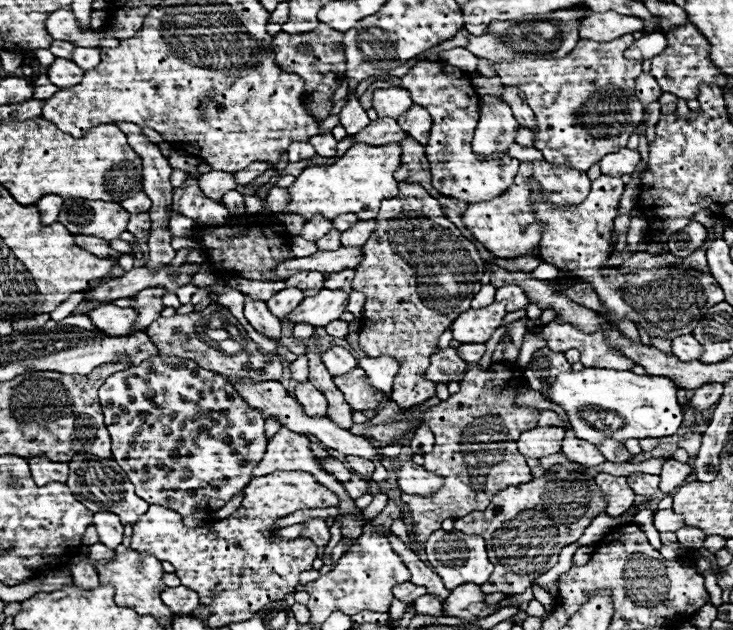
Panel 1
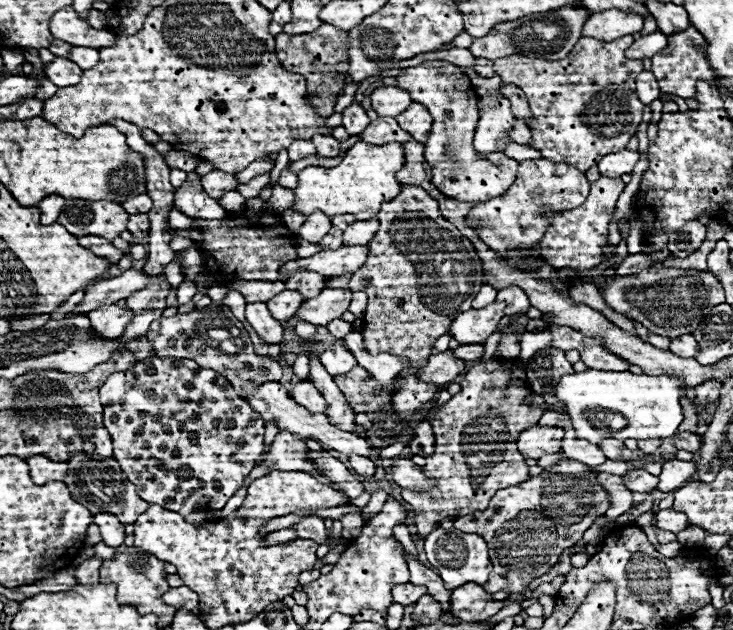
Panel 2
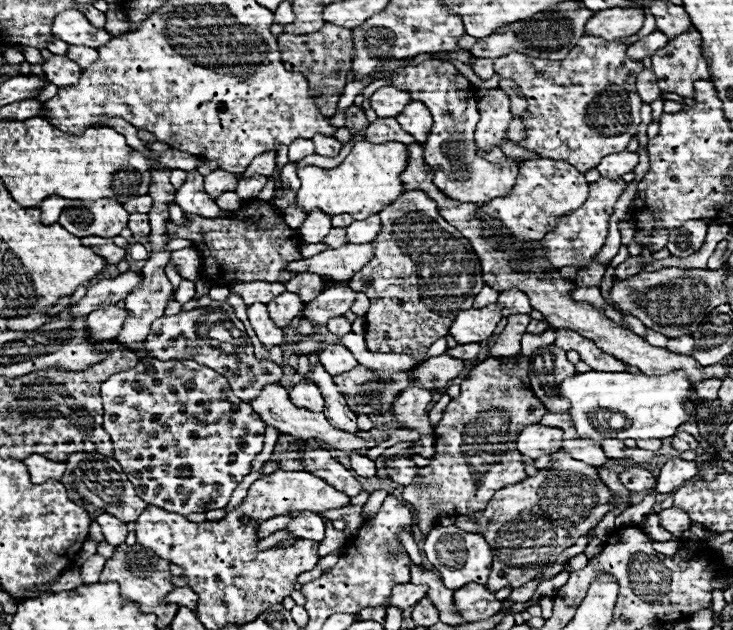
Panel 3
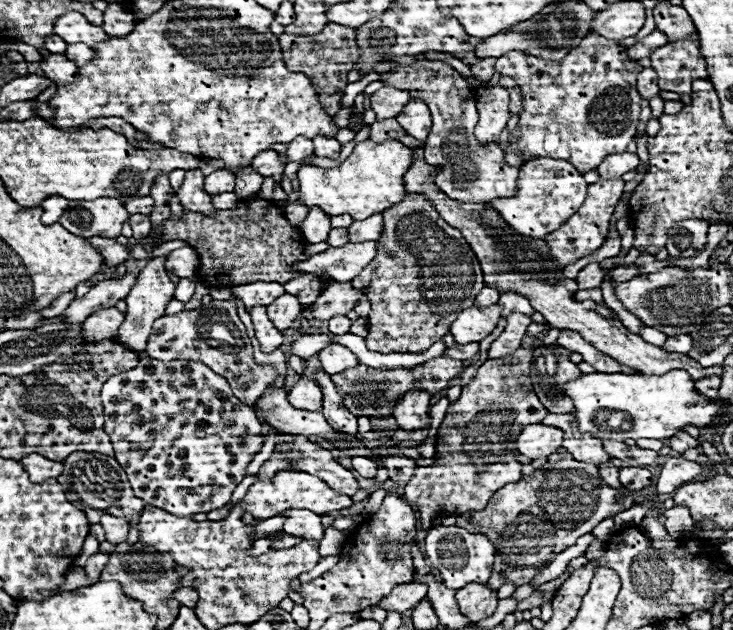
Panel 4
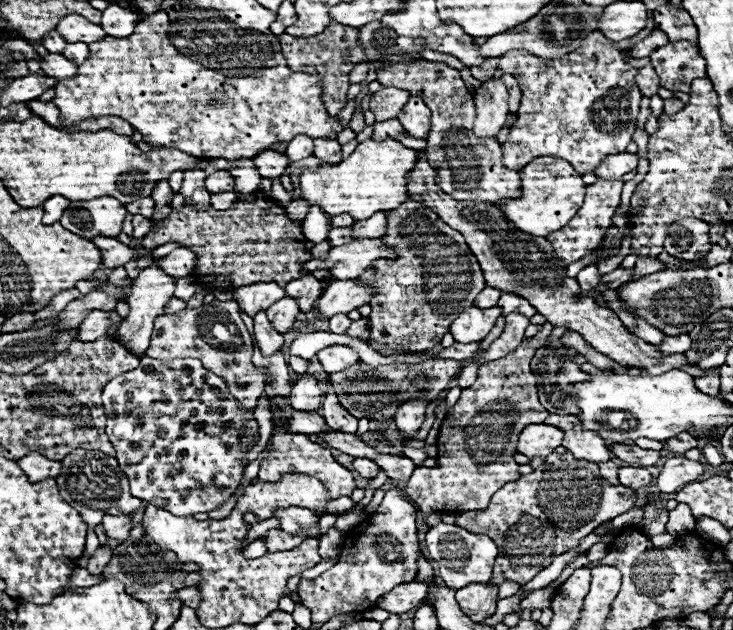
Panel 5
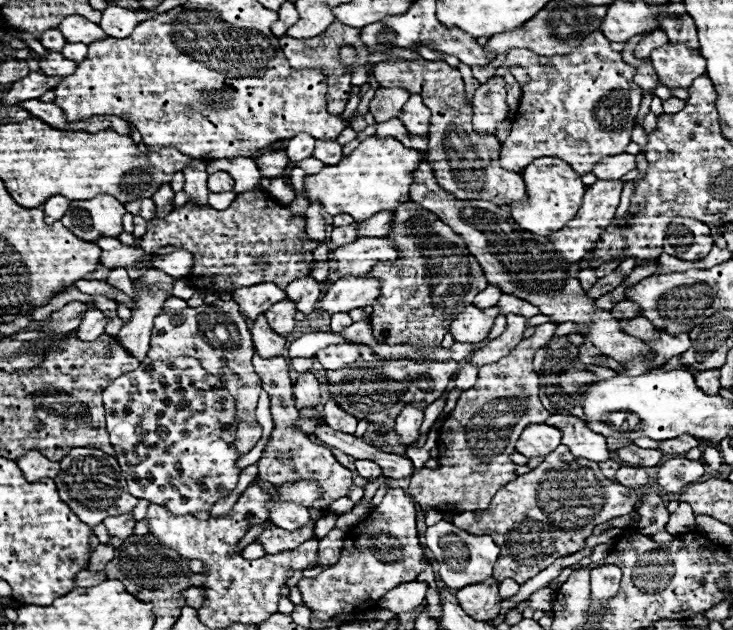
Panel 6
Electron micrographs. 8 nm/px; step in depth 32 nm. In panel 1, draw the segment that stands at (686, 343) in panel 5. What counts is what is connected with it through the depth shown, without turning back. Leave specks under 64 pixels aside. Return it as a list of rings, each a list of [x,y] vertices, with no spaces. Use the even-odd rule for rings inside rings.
[[[686,334],[672,340],[672,352],[680,360],[698,360],[704,354],[704,348],[692,334]]]

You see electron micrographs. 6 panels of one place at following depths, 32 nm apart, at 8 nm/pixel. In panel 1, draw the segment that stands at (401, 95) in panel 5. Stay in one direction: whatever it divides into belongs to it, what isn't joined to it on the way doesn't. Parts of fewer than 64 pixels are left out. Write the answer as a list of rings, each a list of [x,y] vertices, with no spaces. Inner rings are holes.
[[[388,88],[388,90],[374,90],[374,110],[378,112],[380,118],[398,118],[406,110],[410,110],[412,100],[408,90],[404,88]]]

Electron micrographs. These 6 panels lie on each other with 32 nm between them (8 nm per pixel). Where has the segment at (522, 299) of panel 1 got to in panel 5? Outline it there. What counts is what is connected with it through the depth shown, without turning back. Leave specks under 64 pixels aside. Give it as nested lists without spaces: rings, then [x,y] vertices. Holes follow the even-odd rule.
[[[504,292],[500,296],[500,302],[498,306],[502,308],[502,316],[508,316],[510,312],[518,312],[518,314],[524,314],[524,316],[534,316],[536,314],[536,308],[530,306],[530,302],[518,294],[512,294],[512,292]]]

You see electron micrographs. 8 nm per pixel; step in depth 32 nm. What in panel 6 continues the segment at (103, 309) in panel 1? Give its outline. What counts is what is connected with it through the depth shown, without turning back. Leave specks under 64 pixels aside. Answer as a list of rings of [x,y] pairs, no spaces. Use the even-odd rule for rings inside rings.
[[[88,310],[84,314],[78,330],[76,330],[76,336],[80,340],[84,340],[84,342],[92,342],[92,340],[96,340],[98,336],[104,334],[106,322],[108,322],[108,318],[104,316],[104,312],[100,312],[100,310]]]

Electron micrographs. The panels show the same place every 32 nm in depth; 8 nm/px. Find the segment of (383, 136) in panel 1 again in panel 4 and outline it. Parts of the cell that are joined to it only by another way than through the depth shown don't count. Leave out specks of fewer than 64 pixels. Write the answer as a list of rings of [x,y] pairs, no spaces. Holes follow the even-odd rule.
[[[396,118],[376,120],[374,124],[370,124],[370,140],[372,142],[386,142],[388,138],[402,142],[408,148],[412,148],[412,146],[424,146],[422,142],[416,142],[416,138],[412,138],[410,134],[406,134],[402,130],[402,126],[396,122]]]

